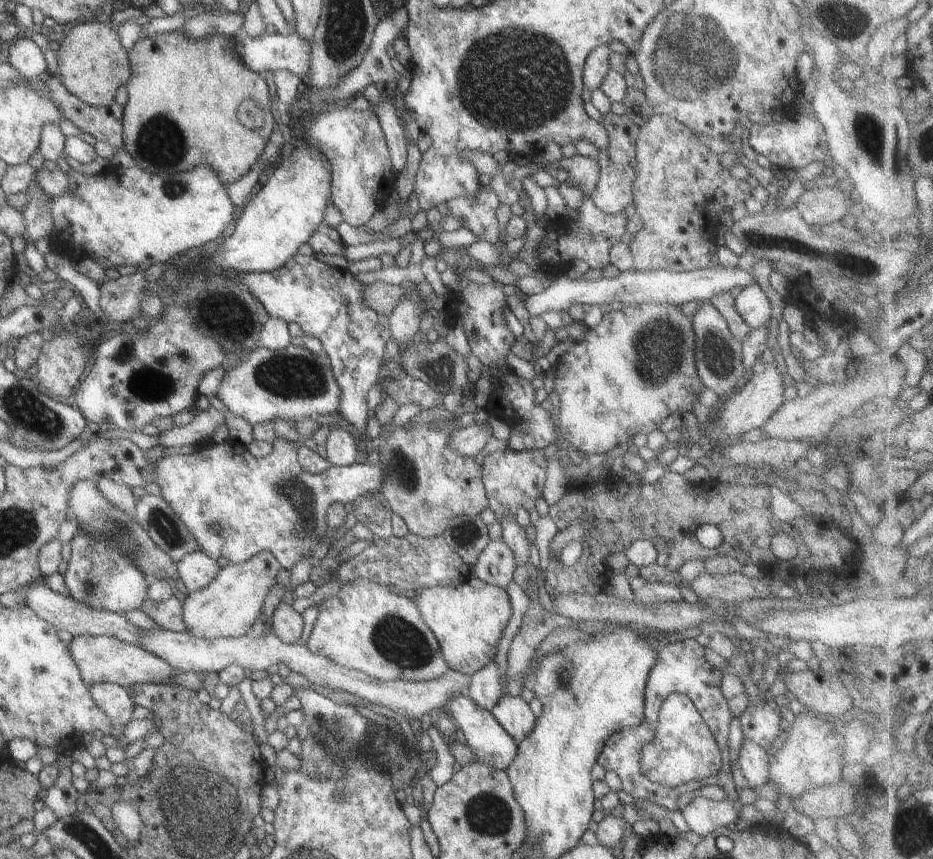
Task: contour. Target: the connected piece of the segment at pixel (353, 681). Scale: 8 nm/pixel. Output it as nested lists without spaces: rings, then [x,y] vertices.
[[[267,626],[267,632],[263,632],[259,638],[254,638],[248,634],[239,637],[222,637],[215,639],[201,639],[187,634],[183,634],[179,629],[169,631],[167,629],[141,630],[141,642],[133,644],[137,647],[163,658],[171,668],[179,671],[211,672],[216,674],[225,668],[227,664],[237,664],[241,668],[251,671],[265,671],[270,665],[283,663],[291,672],[300,674],[308,682],[316,686],[327,689],[342,690],[353,696],[377,705],[382,705],[389,709],[397,710],[399,714],[407,714],[415,719],[420,719],[424,714],[434,708],[445,706],[445,702],[453,694],[463,694],[468,687],[470,676],[461,674],[457,670],[448,669],[438,678],[429,681],[401,681],[393,680],[381,682],[373,680],[357,670],[345,670],[329,660],[325,660],[319,654],[311,654],[303,645],[299,643],[281,643]]]

